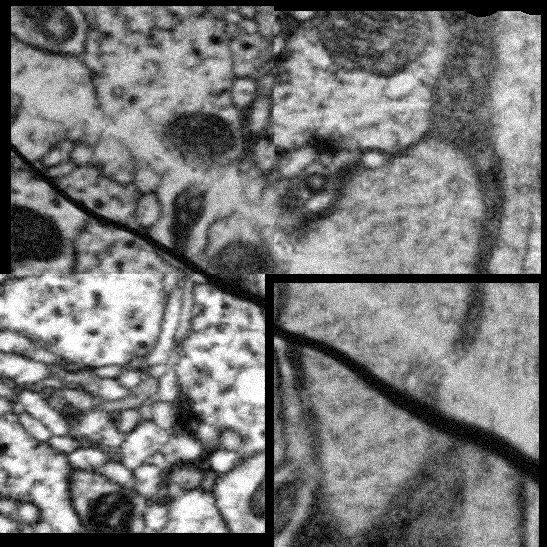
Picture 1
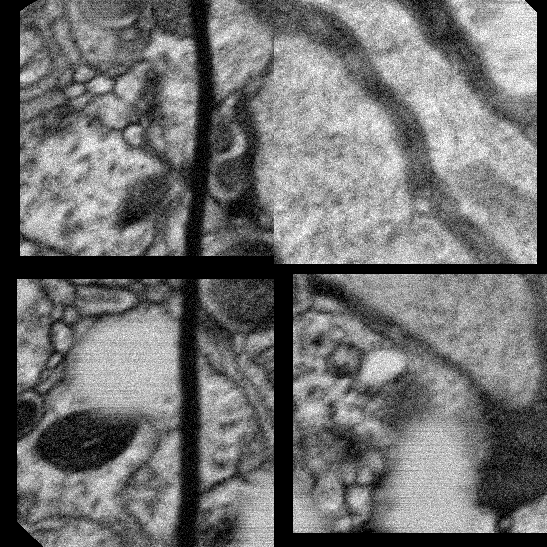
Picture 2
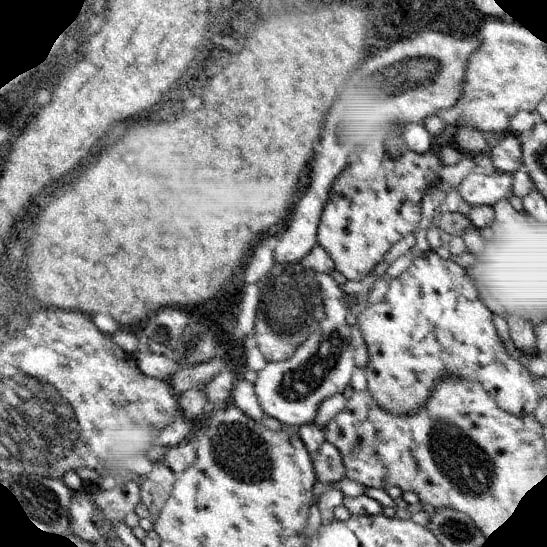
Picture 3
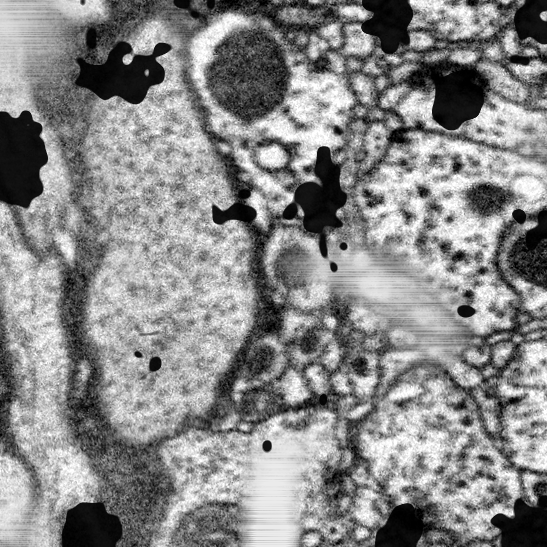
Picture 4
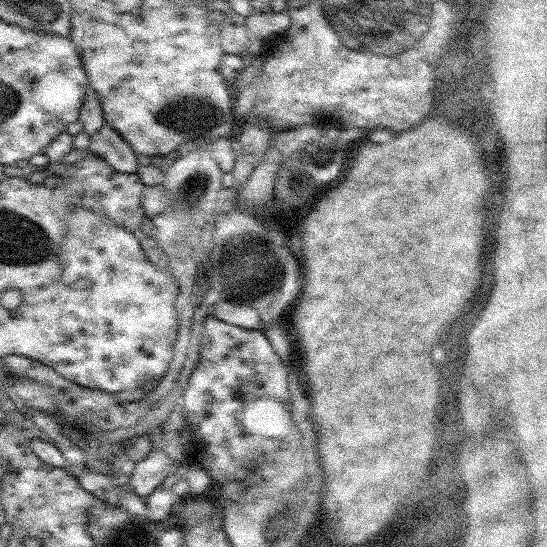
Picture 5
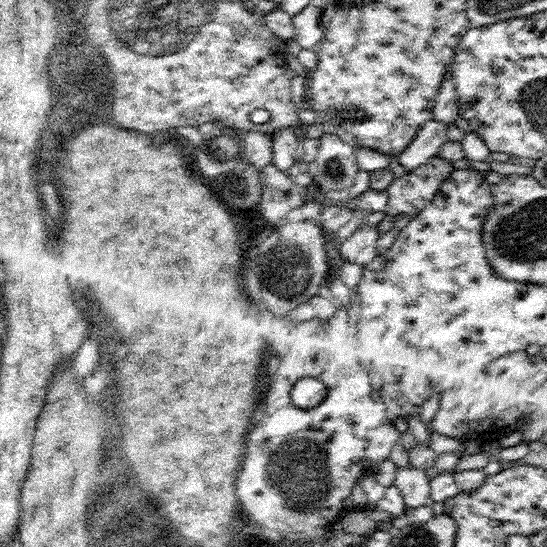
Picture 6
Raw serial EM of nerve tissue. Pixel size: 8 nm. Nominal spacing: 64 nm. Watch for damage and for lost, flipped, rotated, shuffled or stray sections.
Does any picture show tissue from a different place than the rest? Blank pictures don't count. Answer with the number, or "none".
none

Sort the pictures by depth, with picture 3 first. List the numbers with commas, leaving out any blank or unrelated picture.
3, 1, 5, 2, 6, 4

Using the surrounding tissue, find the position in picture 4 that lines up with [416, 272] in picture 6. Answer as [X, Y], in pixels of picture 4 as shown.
[422, 242]

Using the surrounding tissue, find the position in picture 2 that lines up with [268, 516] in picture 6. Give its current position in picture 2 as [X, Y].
[464, 420]

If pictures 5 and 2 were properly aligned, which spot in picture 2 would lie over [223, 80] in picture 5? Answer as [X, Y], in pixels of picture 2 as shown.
[141, 150]

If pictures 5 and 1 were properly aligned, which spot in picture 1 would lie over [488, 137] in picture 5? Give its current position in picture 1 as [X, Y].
[483, 159]

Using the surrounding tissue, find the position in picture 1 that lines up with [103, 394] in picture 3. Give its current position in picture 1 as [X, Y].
[330, 98]

